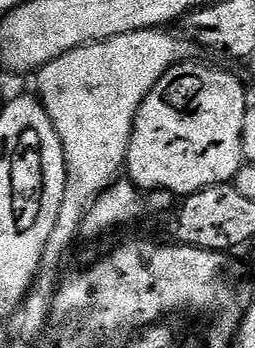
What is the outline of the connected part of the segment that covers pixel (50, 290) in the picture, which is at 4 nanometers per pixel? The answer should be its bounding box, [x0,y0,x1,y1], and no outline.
[20,28,200,332]

